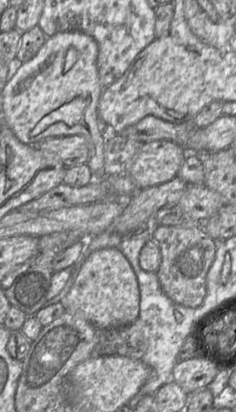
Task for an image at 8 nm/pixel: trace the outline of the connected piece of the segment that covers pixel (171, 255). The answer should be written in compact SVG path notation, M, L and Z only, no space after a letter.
M157 226L152 229L161 252L161 264L157 276L163 292L176 304L196 308L206 296L206 277L215 259L218 242L212 239L202 227L182 228Z

